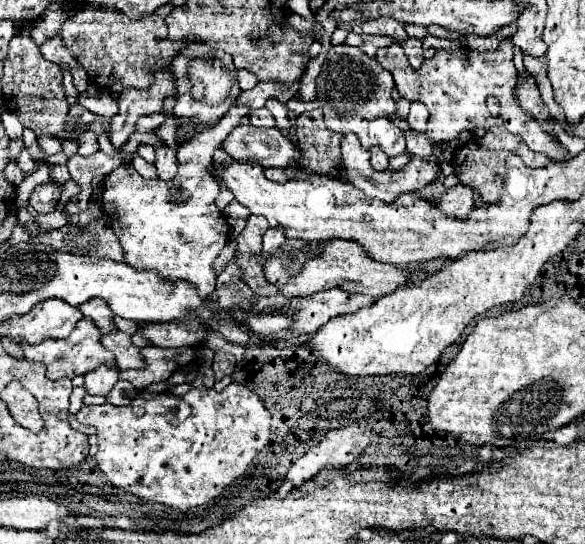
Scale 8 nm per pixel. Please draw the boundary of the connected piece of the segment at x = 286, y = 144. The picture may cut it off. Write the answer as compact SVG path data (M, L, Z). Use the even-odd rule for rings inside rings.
M239 124L221 142L221 148L229 156L253 156L265 168L286 169L293 160L299 160L297 148L277 128L257 128L251 124Z

